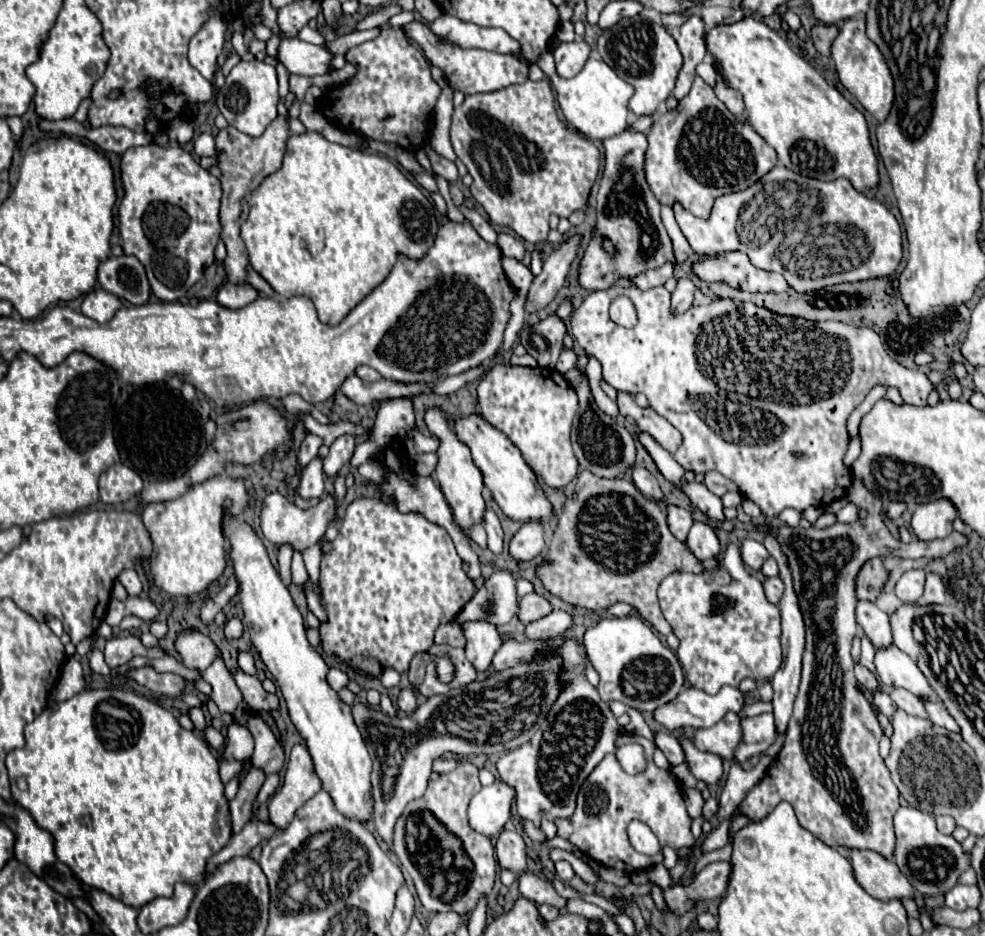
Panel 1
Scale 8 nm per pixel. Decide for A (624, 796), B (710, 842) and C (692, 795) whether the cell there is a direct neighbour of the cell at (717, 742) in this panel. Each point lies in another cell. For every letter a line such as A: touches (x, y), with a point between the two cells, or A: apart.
A: apart
B: apart
C: apart

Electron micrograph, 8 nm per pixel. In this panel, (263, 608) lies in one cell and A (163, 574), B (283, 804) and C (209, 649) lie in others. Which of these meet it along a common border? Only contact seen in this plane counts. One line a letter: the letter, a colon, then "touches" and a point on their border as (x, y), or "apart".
A: touches (225, 534)
B: touches (313, 765)
C: apart

